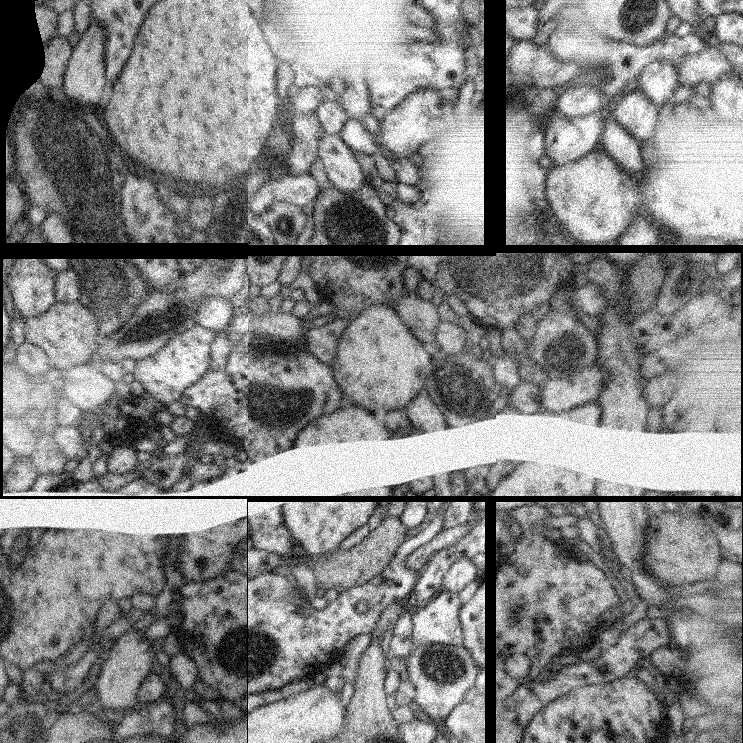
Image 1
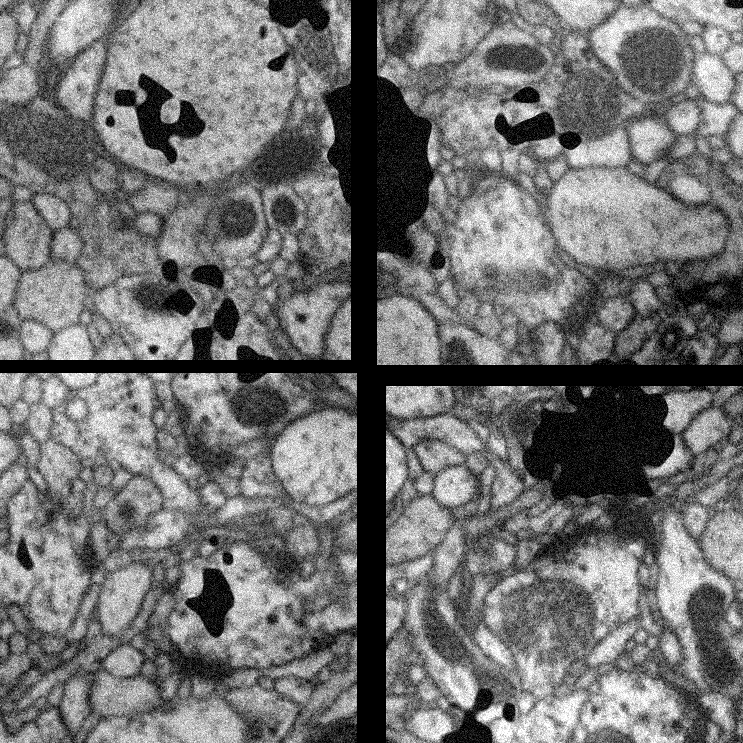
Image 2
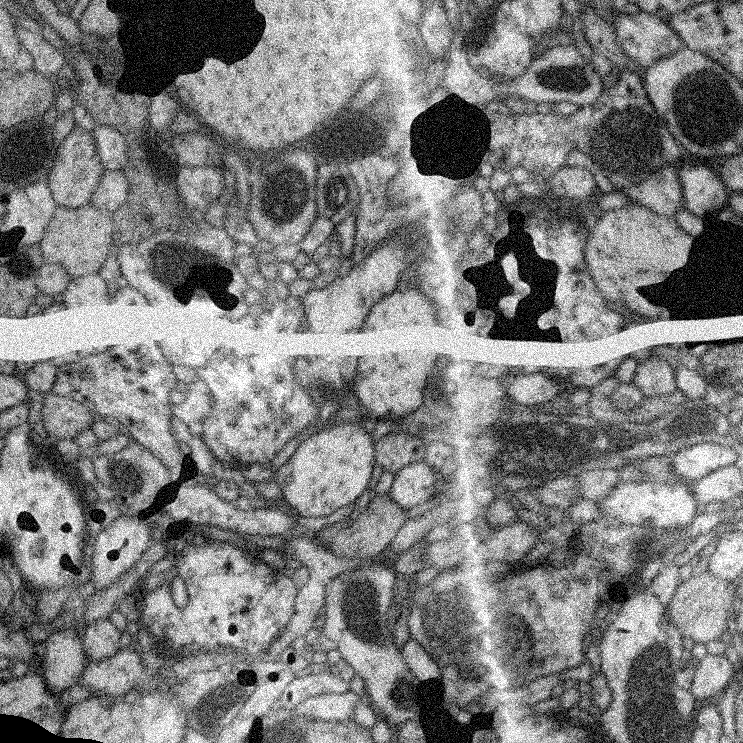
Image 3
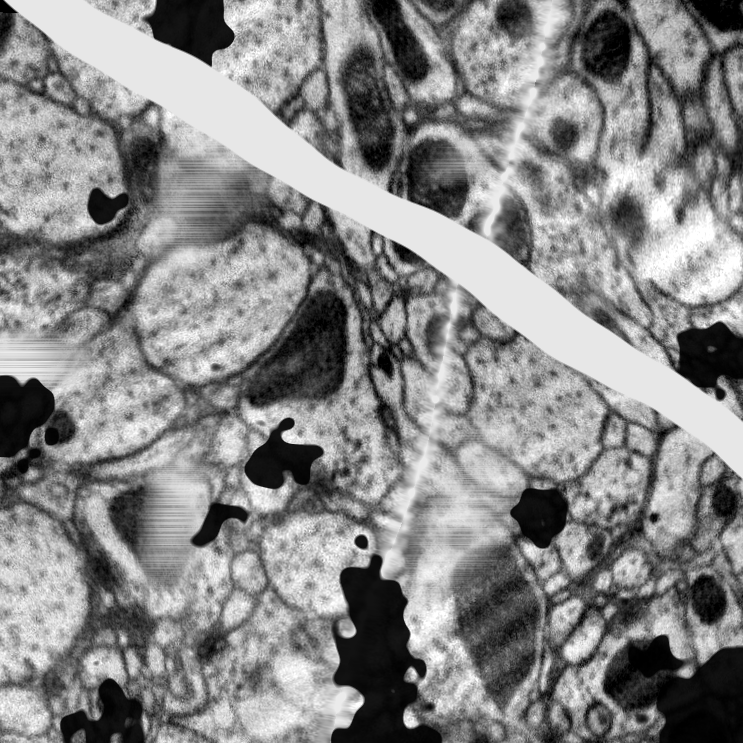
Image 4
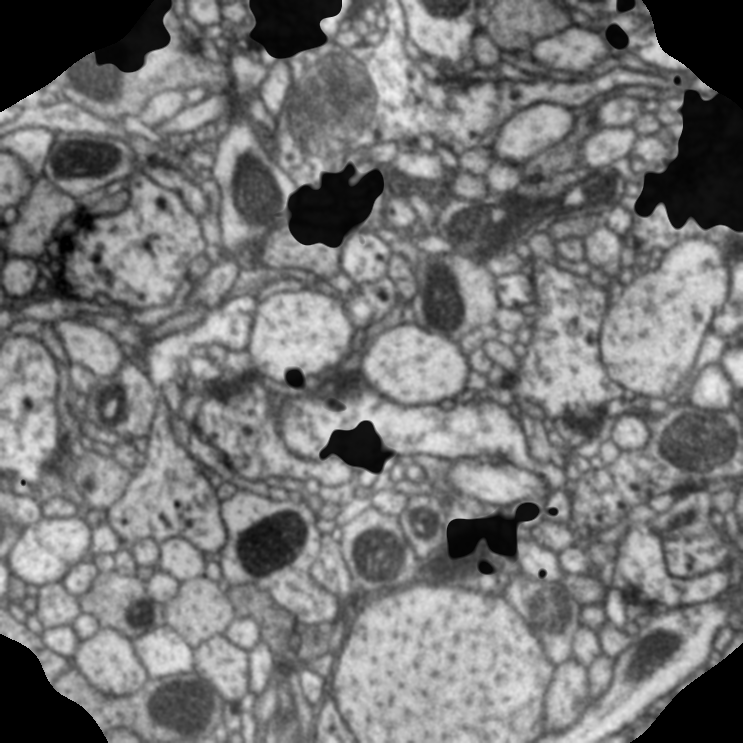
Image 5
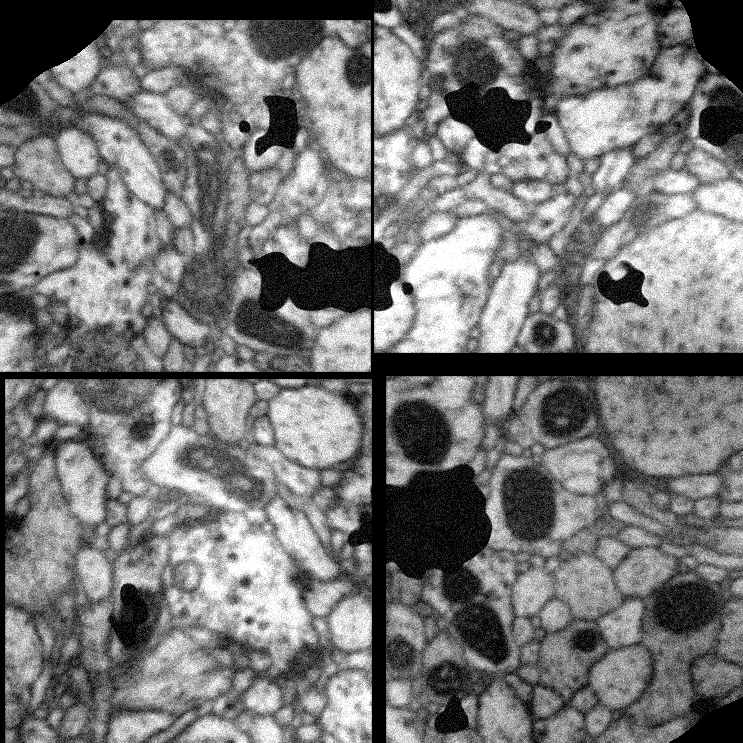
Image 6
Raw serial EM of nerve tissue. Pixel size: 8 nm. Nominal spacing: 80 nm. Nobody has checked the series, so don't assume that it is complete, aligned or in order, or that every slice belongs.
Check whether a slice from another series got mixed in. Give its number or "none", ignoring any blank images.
4

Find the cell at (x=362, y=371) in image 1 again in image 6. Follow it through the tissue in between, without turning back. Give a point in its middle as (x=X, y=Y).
(x=360, y=351)

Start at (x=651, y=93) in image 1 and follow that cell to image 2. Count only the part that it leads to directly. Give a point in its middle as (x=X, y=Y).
(x=683, y=118)

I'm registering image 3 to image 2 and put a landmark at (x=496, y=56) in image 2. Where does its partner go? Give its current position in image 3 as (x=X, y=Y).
(x=549, y=75)

